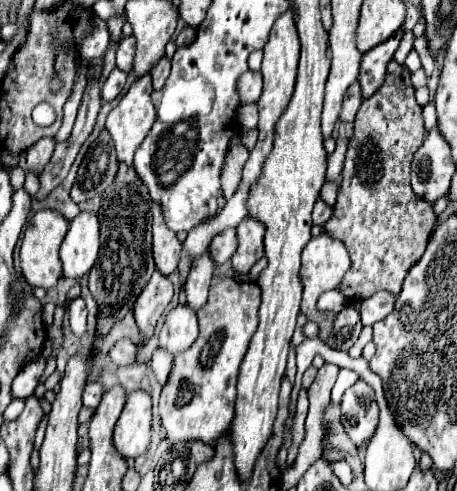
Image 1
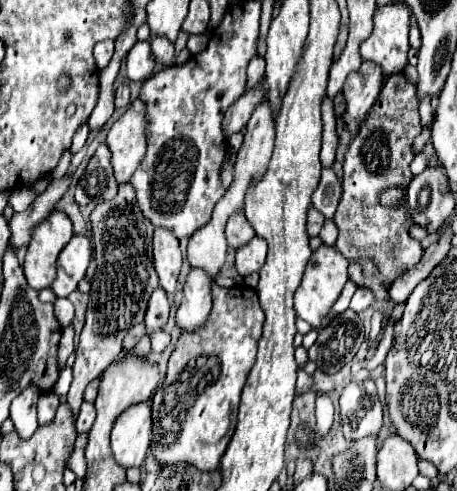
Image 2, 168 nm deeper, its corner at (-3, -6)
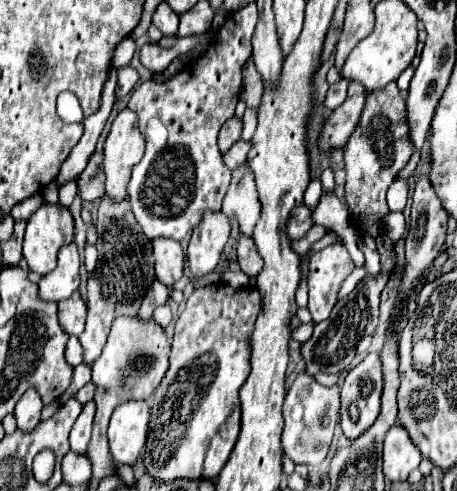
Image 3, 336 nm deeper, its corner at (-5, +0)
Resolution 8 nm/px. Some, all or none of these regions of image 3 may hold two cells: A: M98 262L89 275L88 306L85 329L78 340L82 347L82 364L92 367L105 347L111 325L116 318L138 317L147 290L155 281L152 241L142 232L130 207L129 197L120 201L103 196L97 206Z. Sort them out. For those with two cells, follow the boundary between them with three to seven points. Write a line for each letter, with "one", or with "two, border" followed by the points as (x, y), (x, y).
A: one

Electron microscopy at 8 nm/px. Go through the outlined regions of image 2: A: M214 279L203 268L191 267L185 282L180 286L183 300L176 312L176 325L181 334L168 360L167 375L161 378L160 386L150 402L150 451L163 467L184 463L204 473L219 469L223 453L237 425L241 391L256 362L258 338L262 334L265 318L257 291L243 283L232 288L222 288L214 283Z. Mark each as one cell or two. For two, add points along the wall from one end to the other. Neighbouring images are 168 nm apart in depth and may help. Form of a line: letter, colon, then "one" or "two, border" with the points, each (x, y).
A: two, border (214, 283), (211, 286), (211, 306), (206, 319), (195, 329), (181, 331)

